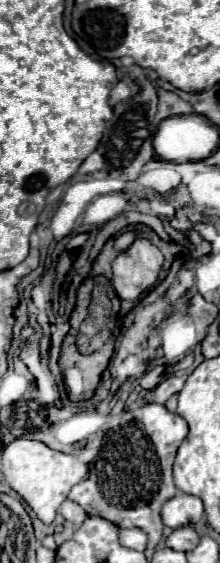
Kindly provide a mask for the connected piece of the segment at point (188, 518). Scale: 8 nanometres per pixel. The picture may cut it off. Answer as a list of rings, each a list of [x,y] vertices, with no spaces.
[[[180,493],[162,505],[160,515],[164,525],[176,529],[176,527],[198,523],[204,517],[204,505],[200,497]]]

